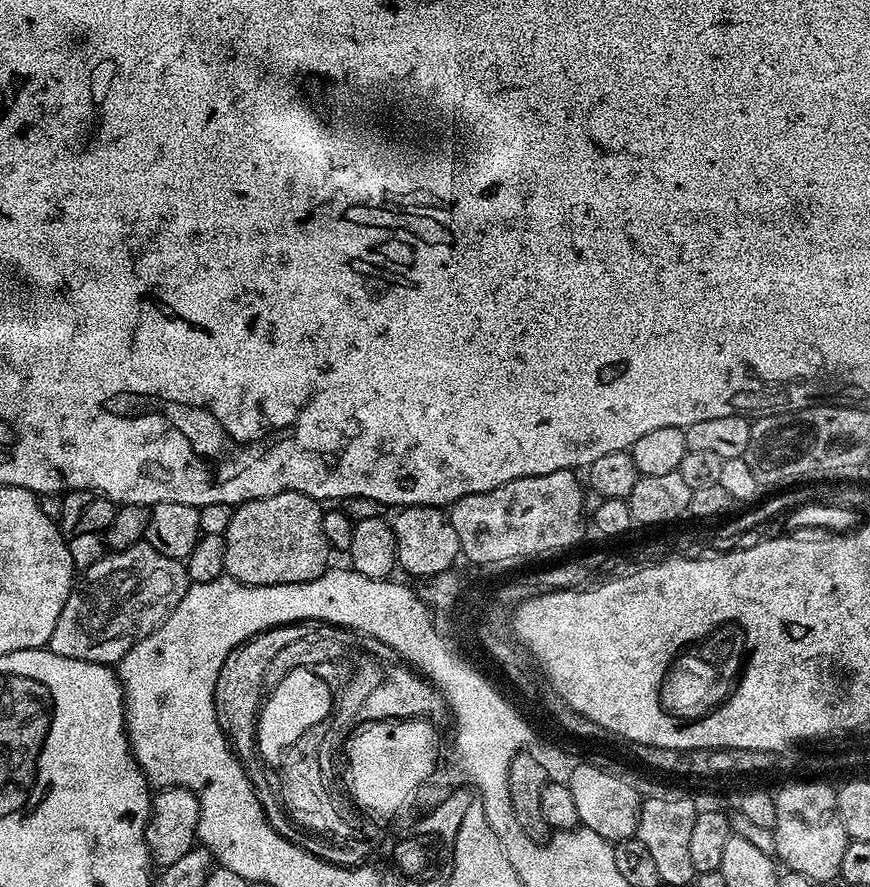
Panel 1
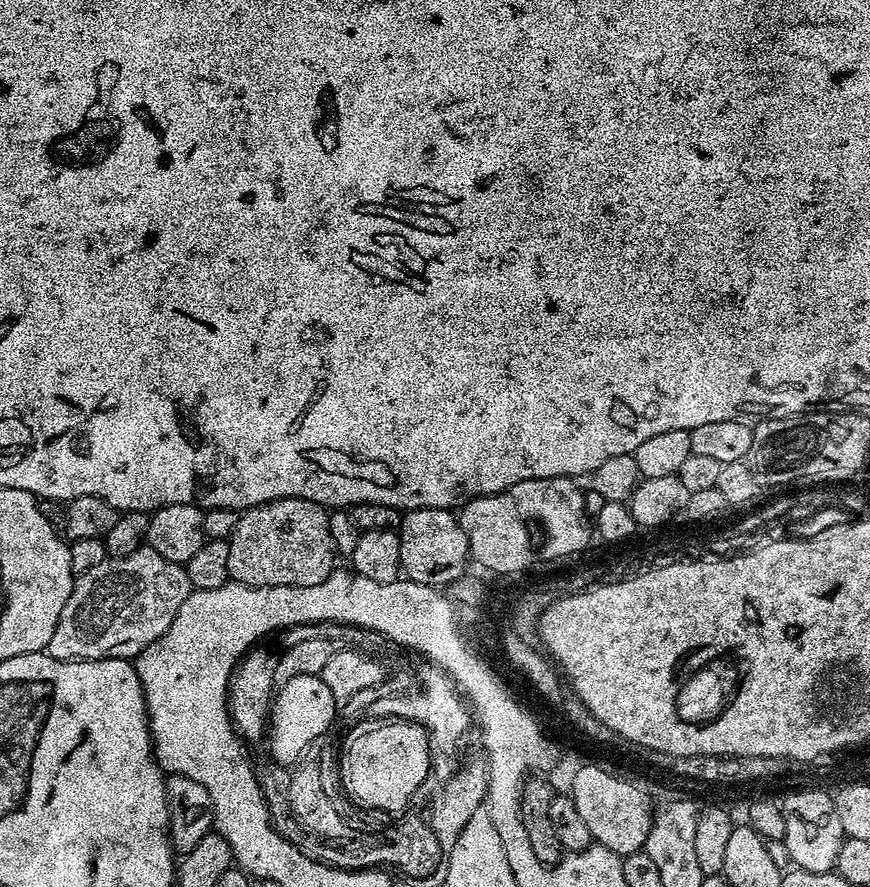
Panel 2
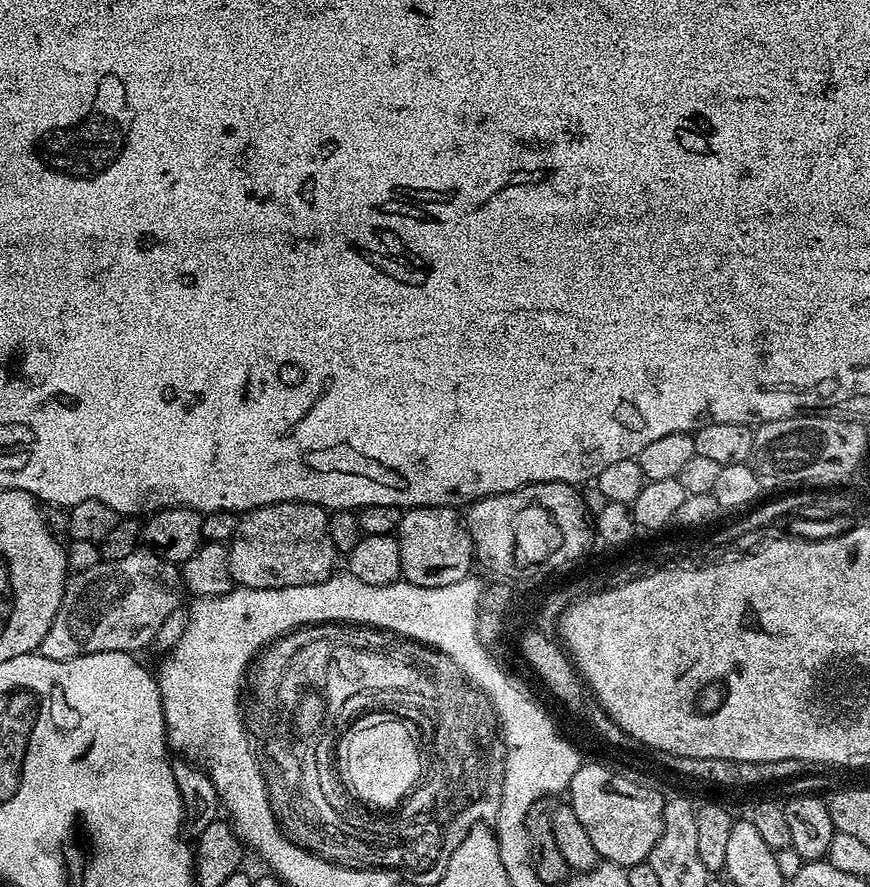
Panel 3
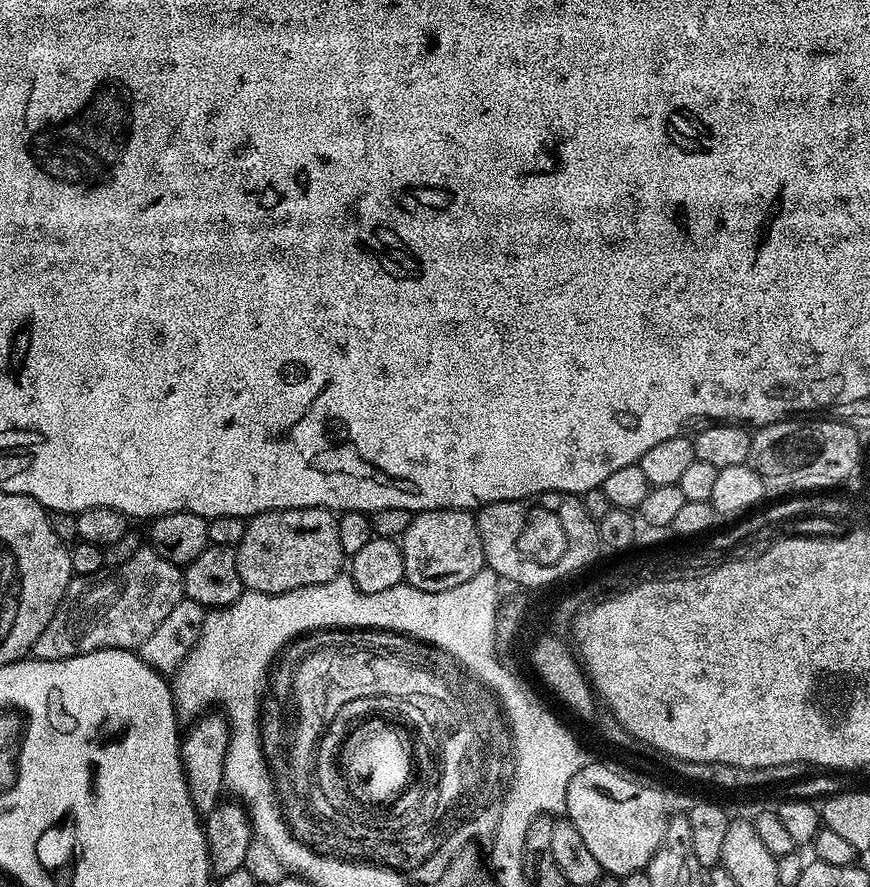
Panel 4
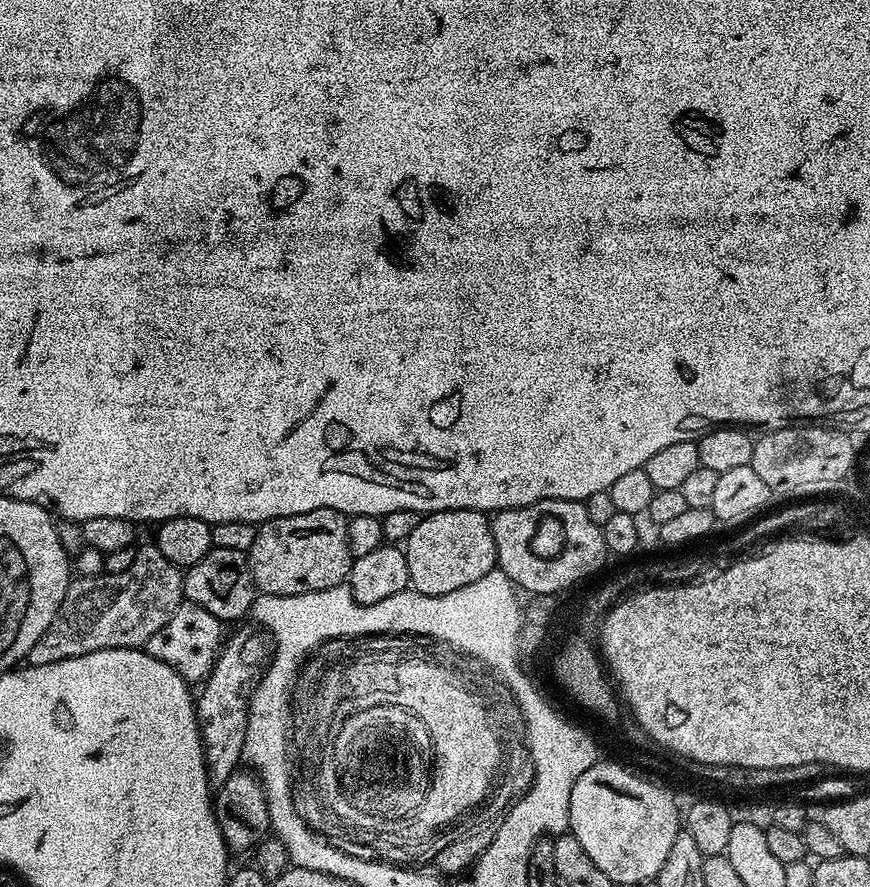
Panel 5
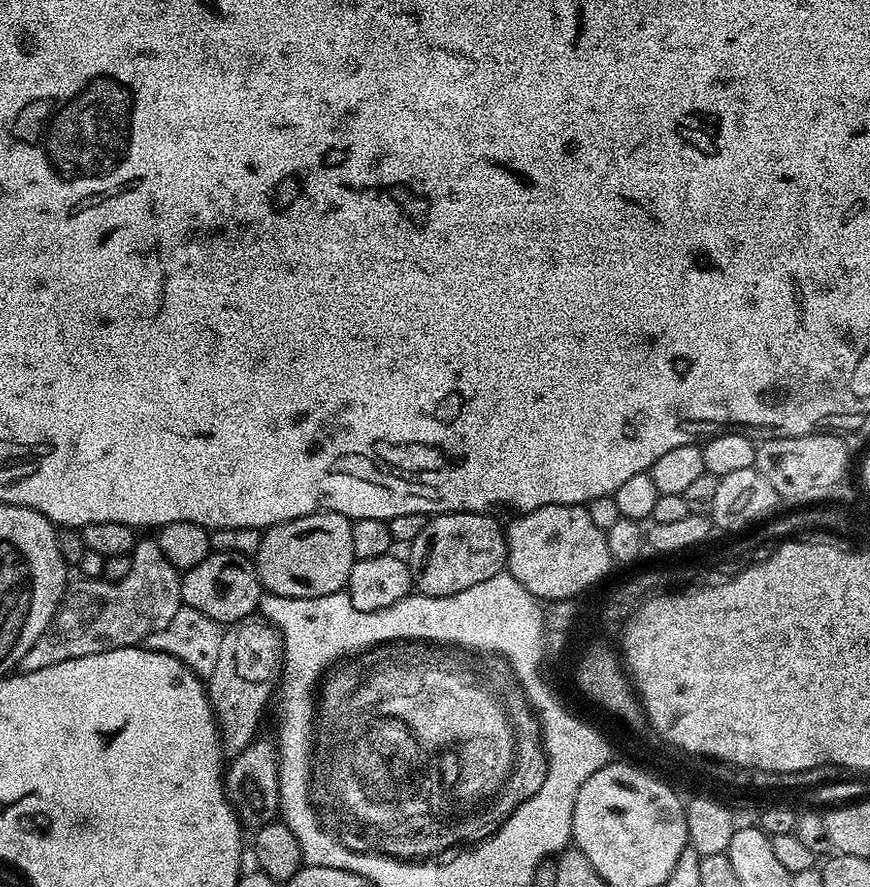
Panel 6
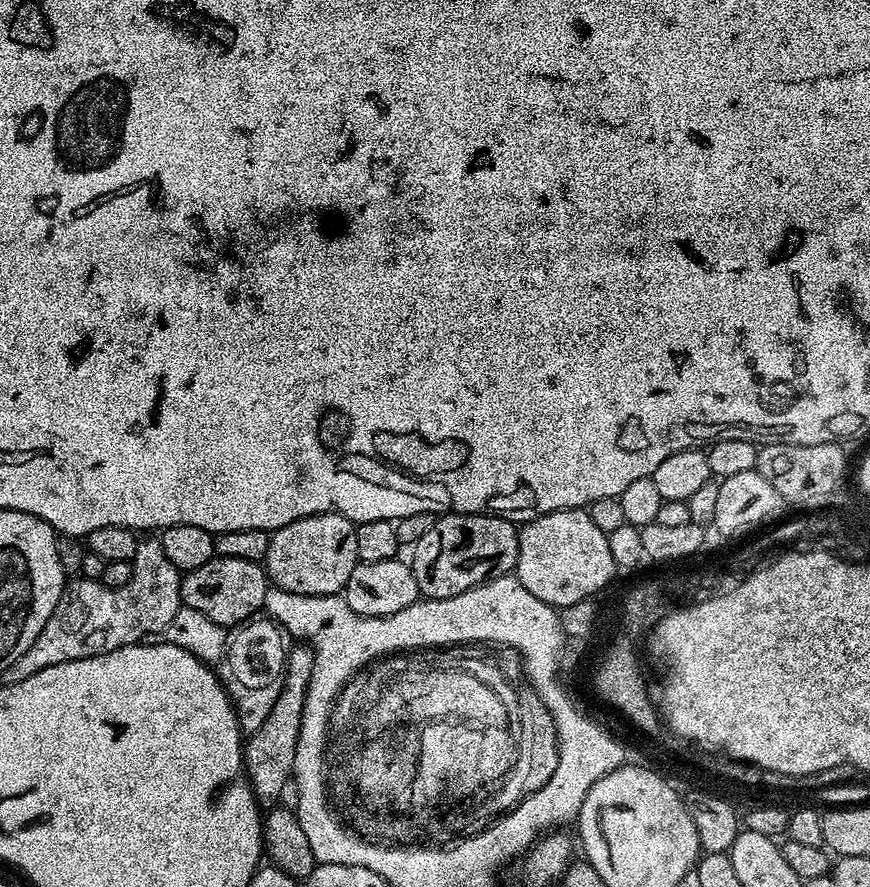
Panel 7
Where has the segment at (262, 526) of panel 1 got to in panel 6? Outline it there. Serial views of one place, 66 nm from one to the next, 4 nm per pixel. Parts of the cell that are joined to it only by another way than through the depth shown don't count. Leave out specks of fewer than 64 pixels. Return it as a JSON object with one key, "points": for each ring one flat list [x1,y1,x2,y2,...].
{"points":[[312,512,308,516,263,529,254,557,261,589,265,593,286,598,322,598,326,594,345,591,350,570,356,562,352,521,337,512]]}

